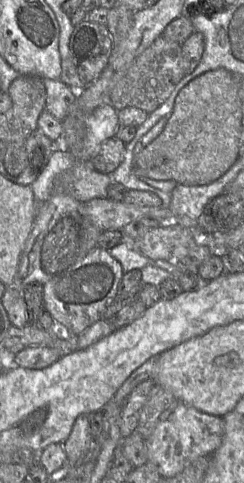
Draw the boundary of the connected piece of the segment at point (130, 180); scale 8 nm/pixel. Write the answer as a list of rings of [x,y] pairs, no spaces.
[[[132,139],[124,153],[124,157],[120,165],[111,174],[112,181],[118,182],[127,189],[148,191],[156,194],[162,201],[161,207],[168,207],[171,201],[171,193],[161,191],[155,187],[152,187],[144,182],[142,182],[137,176],[133,174],[132,171],[132,160],[134,156],[134,149],[137,141]]]

